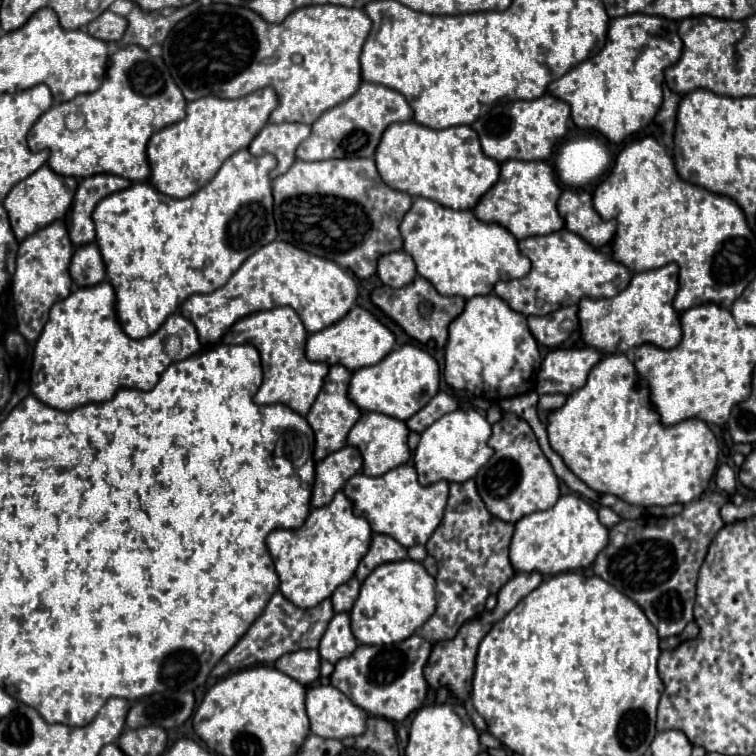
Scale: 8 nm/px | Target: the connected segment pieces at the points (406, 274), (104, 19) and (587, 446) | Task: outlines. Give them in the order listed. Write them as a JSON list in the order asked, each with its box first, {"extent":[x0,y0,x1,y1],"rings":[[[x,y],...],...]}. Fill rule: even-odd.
[{"extent":[376,250,416,288],"rings":[[[398,250],[398,252],[380,256],[376,274],[382,280],[382,284],[390,288],[400,288],[412,282],[412,278],[416,276],[416,266],[414,266],[414,260],[406,252]]]},{"extent":[86,10,126,42],"rings":[[[110,10],[102,12],[98,18],[94,18],[88,26],[86,32],[98,40],[104,42],[118,42],[126,30],[126,20]]]},{"extent":[546,354,718,506],"rings":[[[606,354],[606,358],[602,358],[602,360],[590,370],[586,384],[584,384],[580,390],[572,392],[572,394],[566,398],[566,404],[564,404],[562,408],[552,410],[552,412],[548,414],[546,430],[548,430],[550,446],[552,446],[554,452],[558,452],[558,454],[562,456],[564,464],[566,464],[584,484],[588,484],[592,490],[596,490],[596,492],[600,492],[600,494],[614,494],[614,496],[618,496],[620,500],[624,500],[624,502],[628,502],[628,504],[634,504],[634,506],[670,506],[670,504],[676,504],[676,502],[680,502],[680,504],[692,502],[694,498],[698,498],[698,496],[708,488],[710,478],[712,478],[714,472],[716,472],[716,466],[718,466],[718,442],[716,442],[712,430],[710,430],[702,420],[696,420],[696,418],[678,422],[678,424],[668,426],[668,428],[662,426],[662,424],[660,424],[660,416],[652,410],[652,406],[650,406],[650,402],[648,402],[648,388],[646,388],[646,384],[640,384],[640,386],[638,386],[640,390],[636,390],[636,384],[638,384],[638,376],[636,376],[636,372],[634,372],[632,362],[630,362],[624,354]]]}]

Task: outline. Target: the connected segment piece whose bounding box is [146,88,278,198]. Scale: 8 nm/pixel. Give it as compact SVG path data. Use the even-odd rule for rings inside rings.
M262 88L236 100L204 96L186 104L184 120L158 130L146 148L150 164L150 184L172 198L188 198L200 190L234 152L248 148L250 140L266 126L278 98L272 88Z

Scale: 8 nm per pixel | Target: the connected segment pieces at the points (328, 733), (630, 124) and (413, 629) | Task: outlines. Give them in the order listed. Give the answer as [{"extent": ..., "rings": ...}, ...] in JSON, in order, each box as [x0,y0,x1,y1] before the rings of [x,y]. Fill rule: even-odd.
[{"extent":[306,686,368,738],"rings":[[[310,686],[306,690],[306,714],[310,718],[310,732],[320,738],[346,738],[364,732],[364,722],[368,714],[354,706],[340,690],[334,686]]]},{"extent":[548,14,682,144],"rings":[[[648,14],[614,18],[608,26],[606,46],[562,78],[550,82],[548,92],[570,106],[570,116],[578,128],[596,132],[610,144],[620,144],[648,126],[658,112],[662,104],[664,70],[680,58],[680,52],[682,42],[676,20]]]},{"extent":[350,558,436,644],"rings":[[[410,558],[380,564],[362,582],[360,596],[350,610],[352,634],[360,644],[394,644],[418,632],[436,610],[436,580],[420,562]]]}]

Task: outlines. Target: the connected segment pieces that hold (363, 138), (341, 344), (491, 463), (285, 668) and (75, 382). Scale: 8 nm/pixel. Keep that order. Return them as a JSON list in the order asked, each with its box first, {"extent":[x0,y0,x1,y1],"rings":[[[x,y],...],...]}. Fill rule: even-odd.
[{"extent":[298,82,412,160],"rings":[[[362,82],[360,88],[338,106],[326,110],[314,124],[312,134],[298,146],[298,160],[332,160],[332,158],[372,158],[382,132],[394,122],[412,120],[412,108],[406,98],[386,86]]]},{"extent":[306,306,394,372],"rings":[[[354,306],[336,324],[308,336],[306,358],[312,362],[324,362],[328,366],[340,364],[340,366],[348,368],[350,372],[354,372],[358,368],[374,366],[376,362],[380,362],[392,350],[392,346],[394,346],[394,334],[382,322],[378,322],[368,310]]]},{"extent":[476,414,560,524],"rings":[[[504,414],[504,418],[492,426],[488,444],[494,448],[494,456],[478,470],[476,488],[492,516],[516,524],[522,516],[548,510],[556,504],[560,498],[558,478],[548,458],[542,454],[528,422],[518,416]]]},{"extent":[274,650,320,686],"rings":[[[298,650],[292,654],[284,654],[274,662],[274,666],[298,680],[302,686],[308,686],[320,678],[320,654],[318,650]]]},{"extent":[30,282,198,410],"rings":[[[100,282],[100,286],[78,288],[52,306],[50,318],[34,346],[30,392],[56,410],[74,410],[92,402],[100,404],[112,400],[122,388],[152,390],[172,362],[190,358],[198,350],[196,328],[182,314],[168,316],[162,328],[148,338],[128,338],[116,320],[112,284]],[[170,336],[180,340],[180,350],[174,356],[166,352]]]}]

